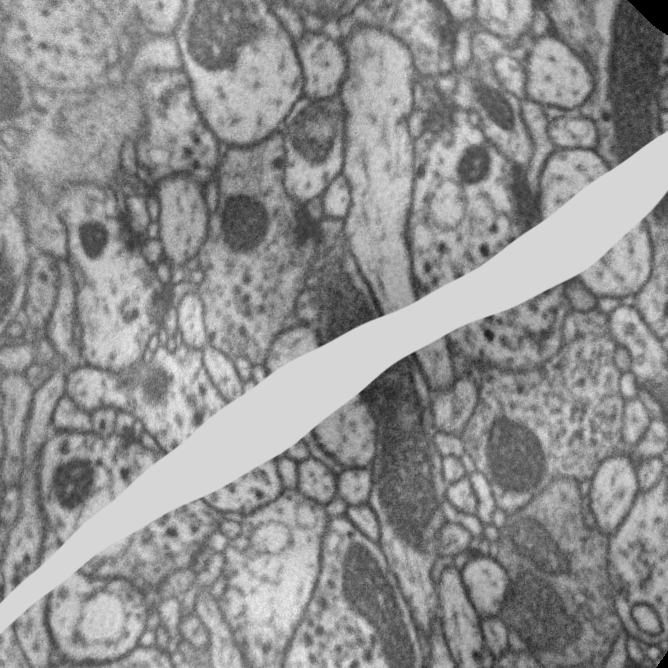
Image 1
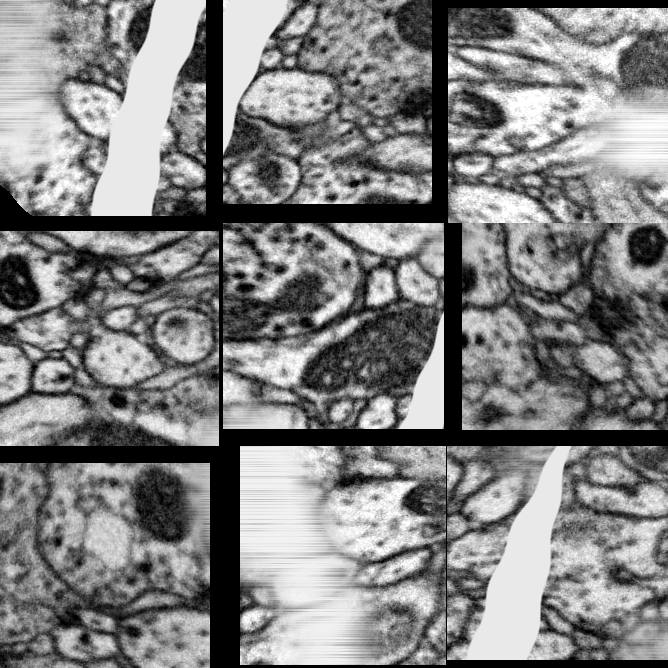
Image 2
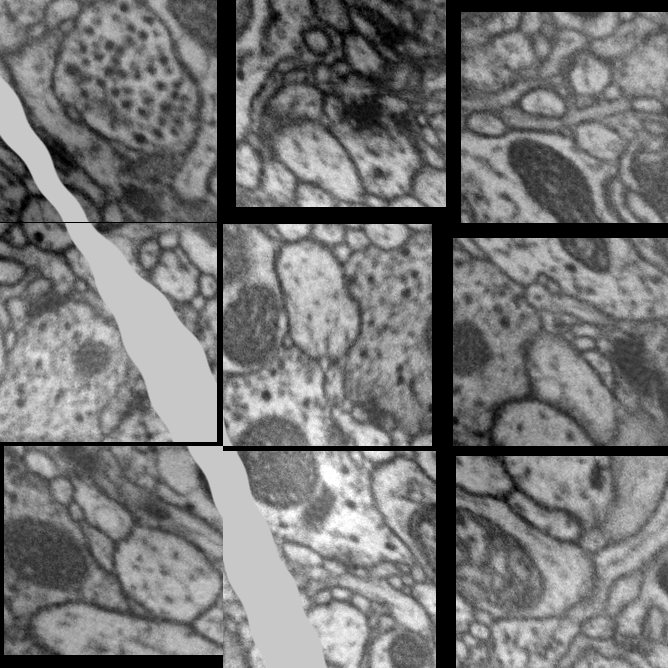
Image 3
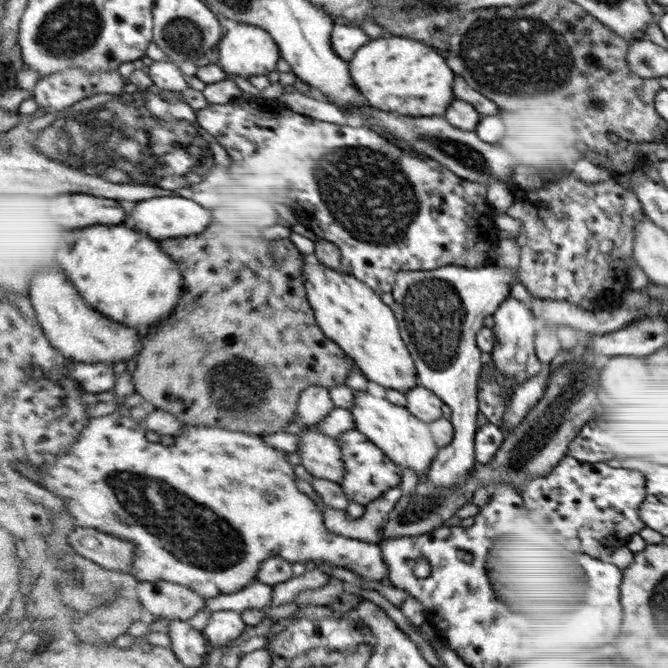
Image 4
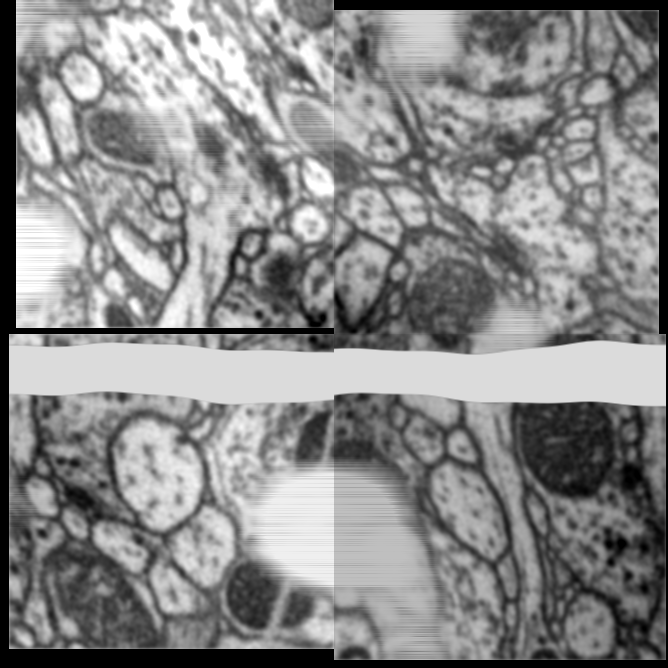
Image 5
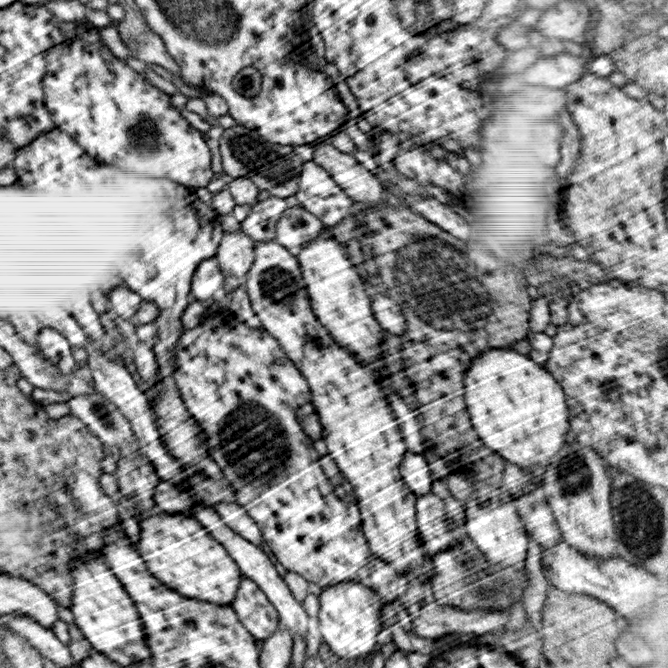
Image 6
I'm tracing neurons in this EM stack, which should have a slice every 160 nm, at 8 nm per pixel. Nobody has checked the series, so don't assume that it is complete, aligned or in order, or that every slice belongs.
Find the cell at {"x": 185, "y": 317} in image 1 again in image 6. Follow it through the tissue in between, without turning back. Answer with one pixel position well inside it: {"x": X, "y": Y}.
{"x": 358, "y": 181}

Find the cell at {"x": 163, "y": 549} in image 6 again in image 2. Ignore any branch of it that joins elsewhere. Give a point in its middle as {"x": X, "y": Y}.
{"x": 186, "y": 648}

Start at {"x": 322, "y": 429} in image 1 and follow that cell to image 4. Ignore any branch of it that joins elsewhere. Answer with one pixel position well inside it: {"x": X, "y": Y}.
{"x": 356, "y": 318}

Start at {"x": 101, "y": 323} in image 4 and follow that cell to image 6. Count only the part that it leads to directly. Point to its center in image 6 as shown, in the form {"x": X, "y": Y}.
{"x": 575, "y": 481}

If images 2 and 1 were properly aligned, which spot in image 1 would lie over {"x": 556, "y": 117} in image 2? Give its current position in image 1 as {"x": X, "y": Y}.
{"x": 67, "y": 169}

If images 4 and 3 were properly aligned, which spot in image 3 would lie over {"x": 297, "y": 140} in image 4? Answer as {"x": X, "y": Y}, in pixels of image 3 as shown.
{"x": 328, "y": 524}

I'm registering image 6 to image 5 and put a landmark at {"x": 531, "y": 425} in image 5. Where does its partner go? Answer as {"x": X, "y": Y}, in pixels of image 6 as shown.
{"x": 221, "y": 449}

